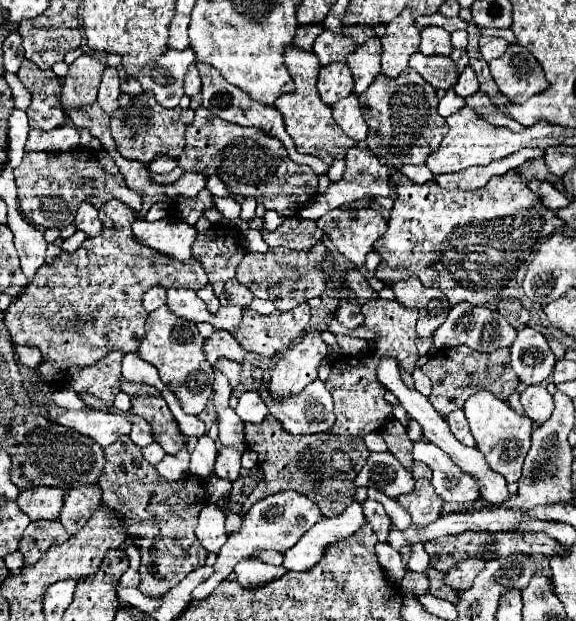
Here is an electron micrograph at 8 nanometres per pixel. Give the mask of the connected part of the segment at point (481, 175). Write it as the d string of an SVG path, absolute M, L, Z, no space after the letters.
M525 148L521 152L515 152L513 156L507 156L503 160L495 160L493 164L487 164L487 166L473 166L473 168L465 168L461 172L455 172L455 174L441 174L435 178L435 182L439 182L447 190L479 188L479 186L485 186L493 176L509 172L511 168L517 170L525 160L537 160L543 156L545 156L545 150Z

